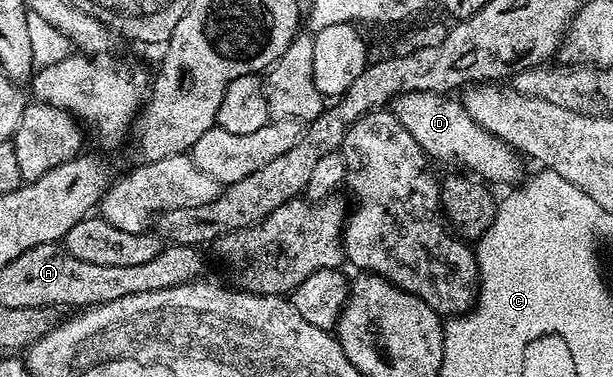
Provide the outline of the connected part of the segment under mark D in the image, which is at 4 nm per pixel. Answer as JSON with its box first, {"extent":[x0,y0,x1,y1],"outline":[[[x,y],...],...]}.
{"extent":[393,92,524,184],"outline":[[[405,92],[395,99],[393,113],[401,124],[405,124],[405,132],[409,132],[409,136],[413,136],[413,140],[417,140],[417,144],[421,144],[423,151],[432,159],[460,162],[464,171],[488,184],[518,183],[524,177],[524,159],[509,144],[481,128],[481,124],[469,116],[458,97],[433,92]]]}

